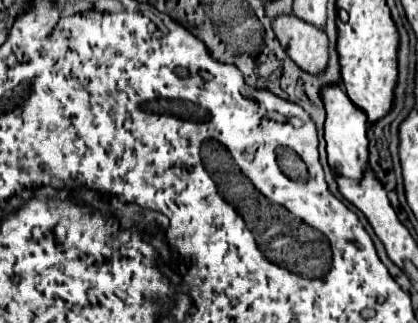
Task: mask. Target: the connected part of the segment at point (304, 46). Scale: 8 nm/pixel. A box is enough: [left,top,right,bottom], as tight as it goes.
[273,16,329,76]

